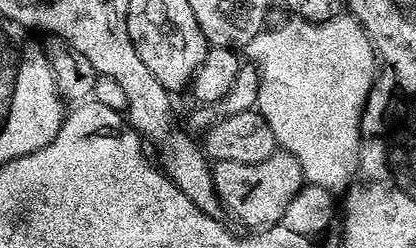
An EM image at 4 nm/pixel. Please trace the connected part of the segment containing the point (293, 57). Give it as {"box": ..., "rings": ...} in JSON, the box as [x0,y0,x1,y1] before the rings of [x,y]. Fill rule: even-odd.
{"box":[246,16,378,192],"rings":[[[295,16],[288,18],[289,22],[284,22],[281,26],[265,28],[261,30],[254,40],[250,40],[246,47],[249,54],[251,65],[260,74],[260,87],[258,88],[258,100],[256,110],[270,124],[270,132],[274,132],[274,140],[277,147],[283,153],[292,154],[298,160],[298,164],[304,173],[305,183],[313,186],[320,186],[324,190],[331,192],[347,191],[349,182],[356,177],[356,165],[360,162],[360,117],[364,114],[364,105],[368,99],[368,93],[372,87],[372,81],[376,79],[378,73],[378,59],[376,51],[372,48],[372,42],[368,39],[368,34],[360,27],[360,23],[351,16],[339,16],[328,19],[325,22],[305,22]]]}

